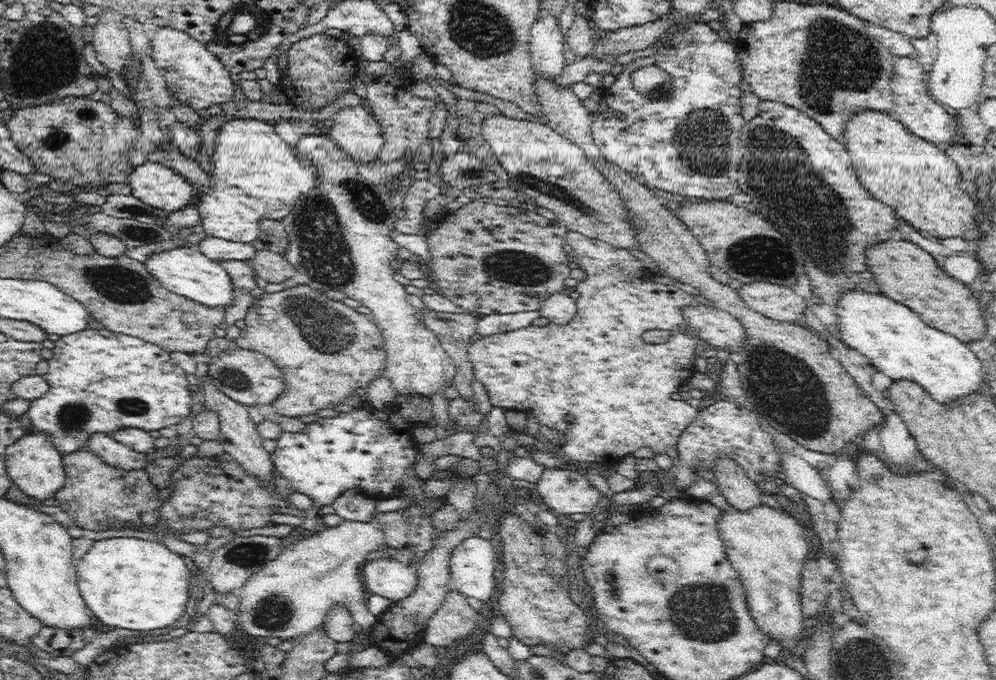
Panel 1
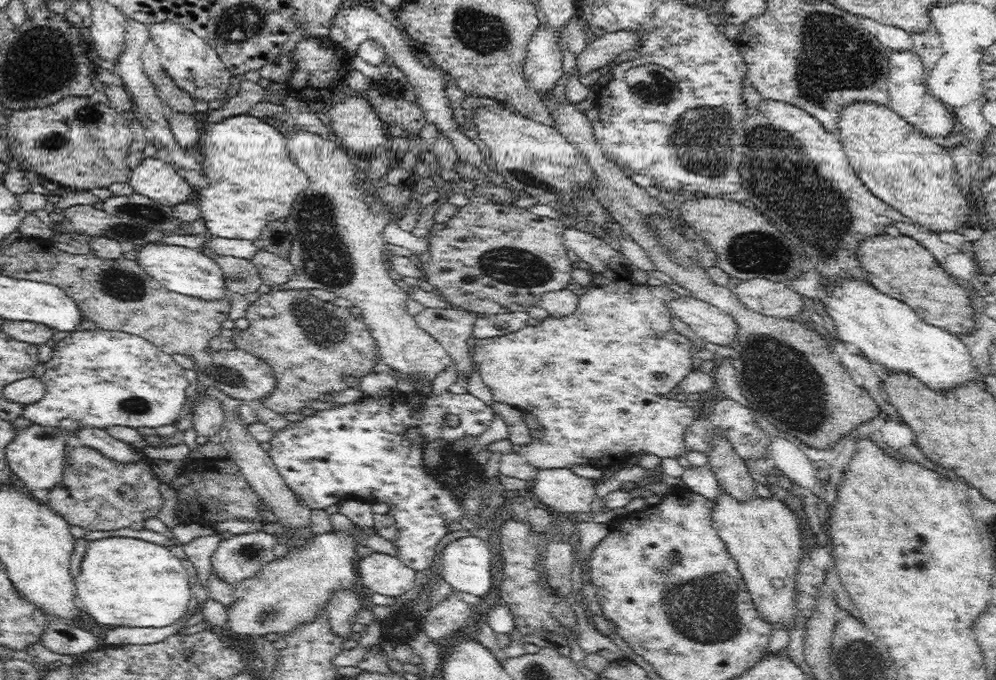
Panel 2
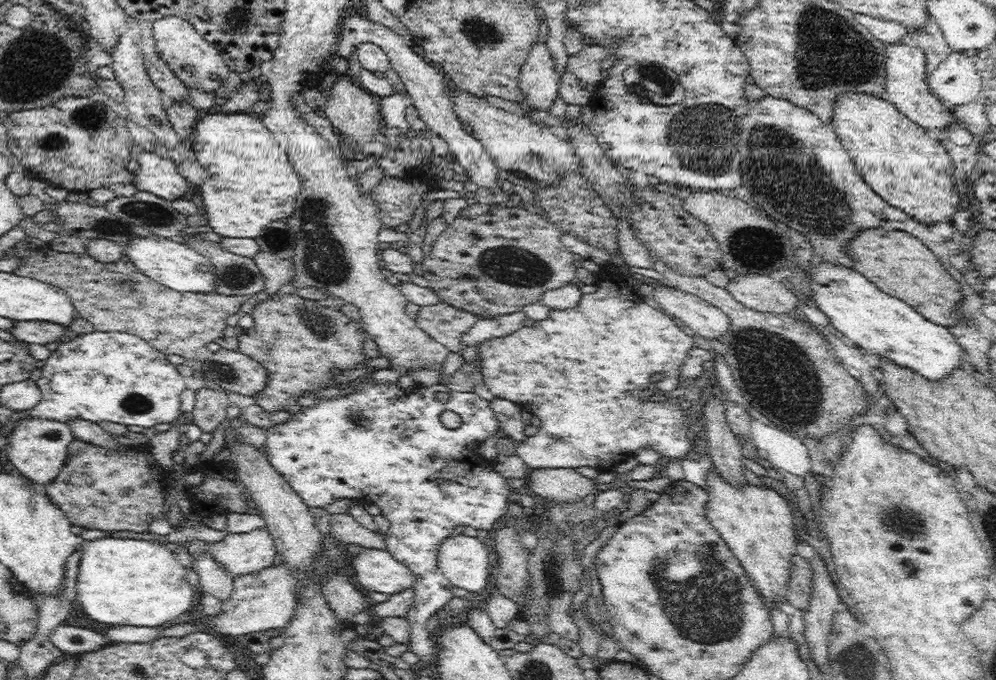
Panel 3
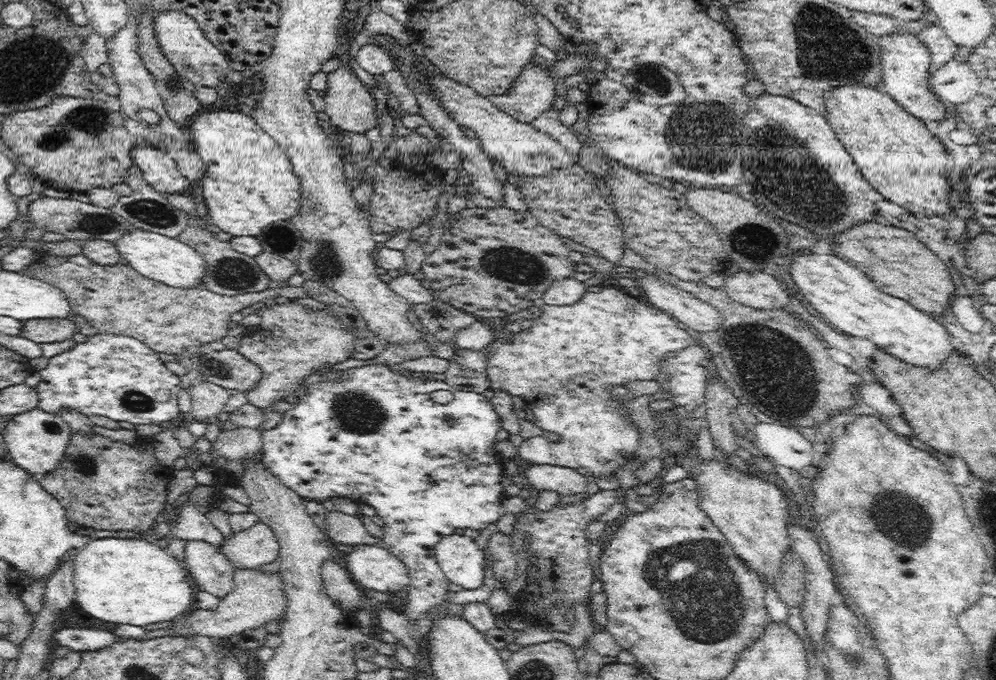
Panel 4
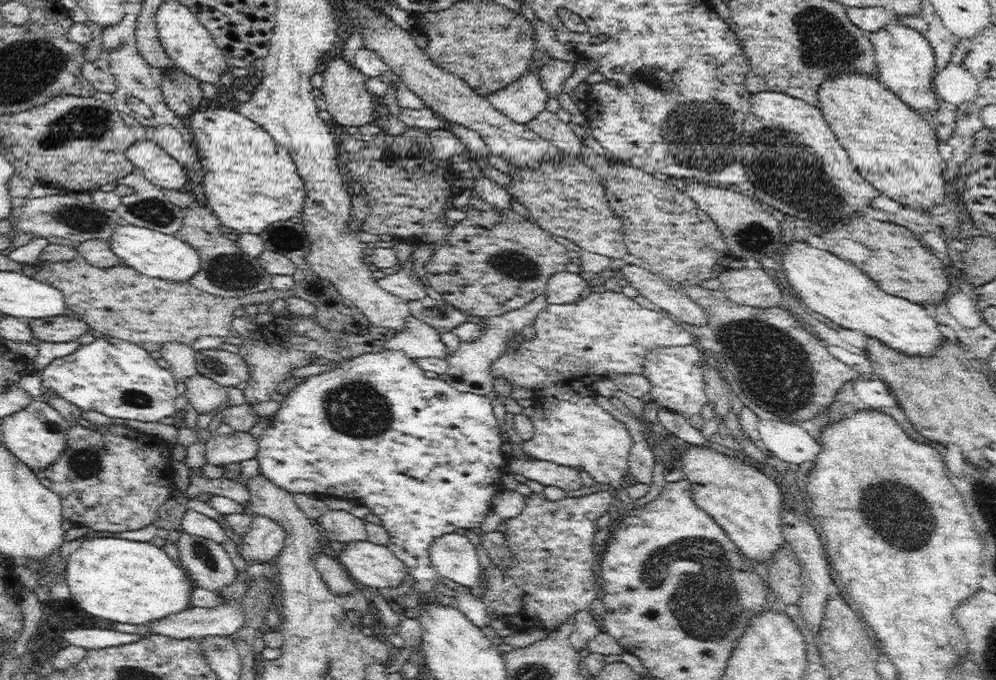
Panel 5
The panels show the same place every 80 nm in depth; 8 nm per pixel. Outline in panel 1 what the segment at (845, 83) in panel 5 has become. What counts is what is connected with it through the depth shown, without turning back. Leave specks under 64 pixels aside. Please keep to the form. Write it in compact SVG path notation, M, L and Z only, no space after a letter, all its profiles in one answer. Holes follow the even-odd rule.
M856 112L848 119L844 130L846 148L858 179L870 194L880 202L891 206L898 217L908 221L916 230L925 234L925 238L946 239L965 238L965 233L976 228L976 203L960 188L961 173L950 151L940 150L937 144L931 144L905 128L899 120L887 112Z

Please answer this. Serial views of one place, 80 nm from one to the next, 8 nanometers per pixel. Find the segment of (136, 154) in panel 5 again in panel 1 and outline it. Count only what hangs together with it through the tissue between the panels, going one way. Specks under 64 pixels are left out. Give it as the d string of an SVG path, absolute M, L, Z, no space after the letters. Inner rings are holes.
M149 162L134 167L130 181L132 196L147 205L176 212L192 200L194 185L162 162Z

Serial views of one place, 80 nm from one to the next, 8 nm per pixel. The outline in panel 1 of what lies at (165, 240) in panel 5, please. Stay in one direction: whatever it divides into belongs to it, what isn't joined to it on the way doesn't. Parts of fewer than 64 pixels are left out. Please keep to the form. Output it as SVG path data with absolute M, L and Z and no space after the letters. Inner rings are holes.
M178 247L166 252L156 252L145 261L145 267L172 293L208 307L232 306L234 288L230 275L218 261L203 256L195 247Z

